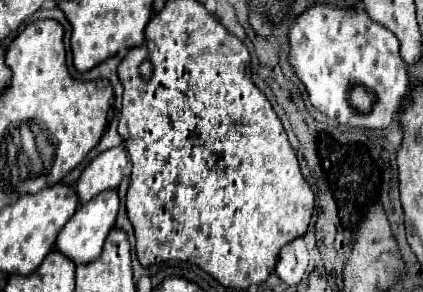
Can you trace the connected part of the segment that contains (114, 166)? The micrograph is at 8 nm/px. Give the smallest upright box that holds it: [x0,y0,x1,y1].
[77,147,129,203]

